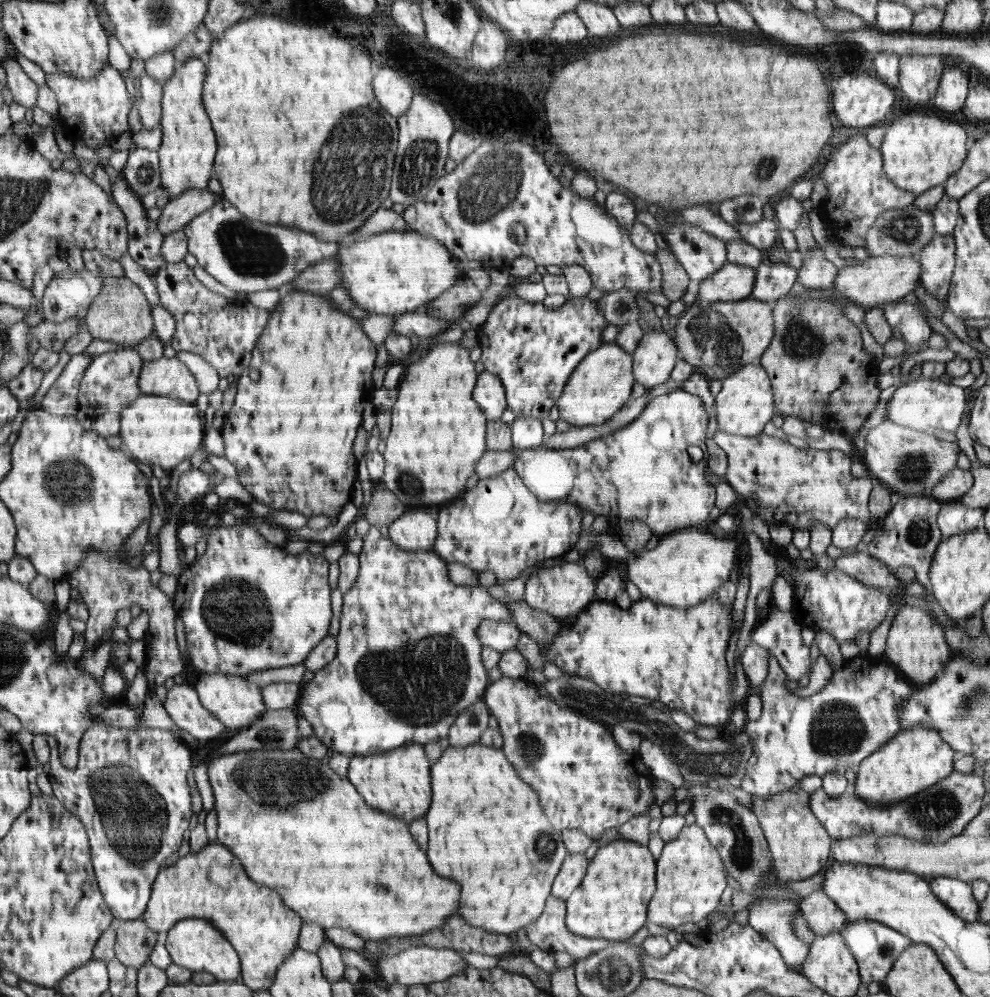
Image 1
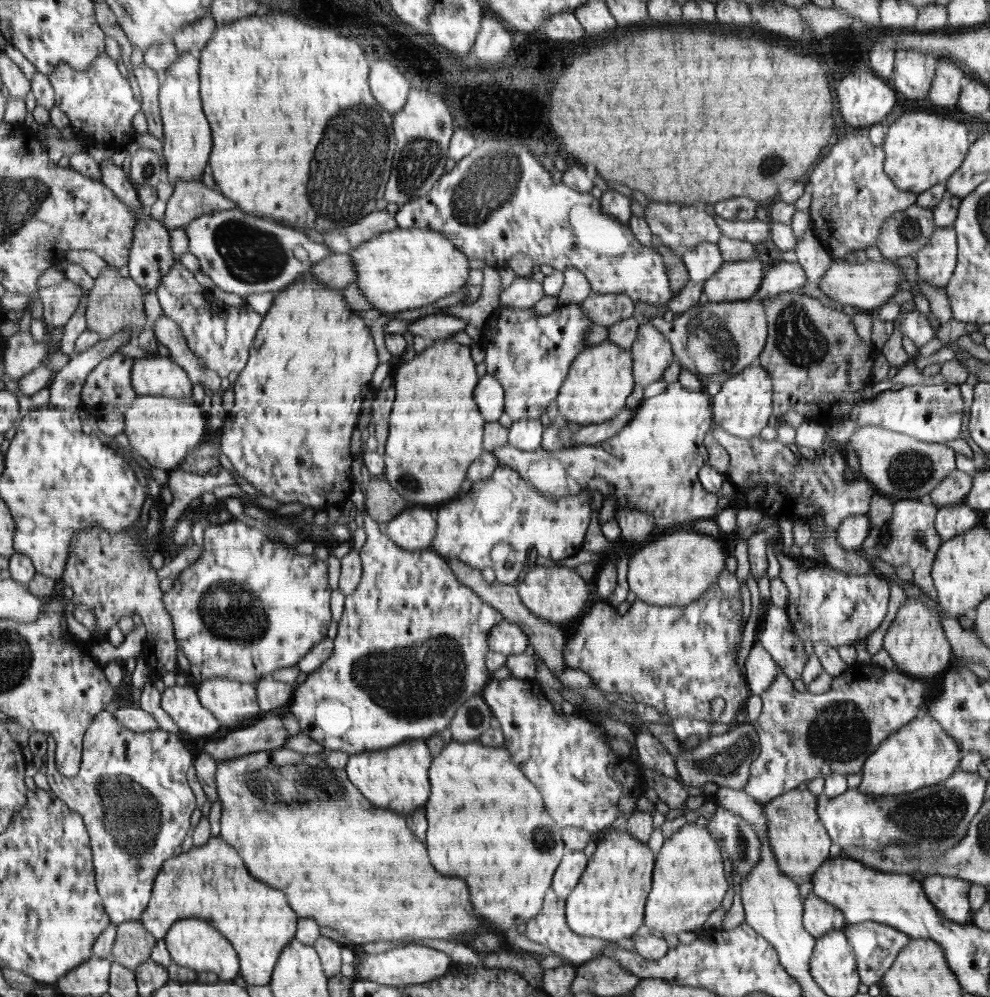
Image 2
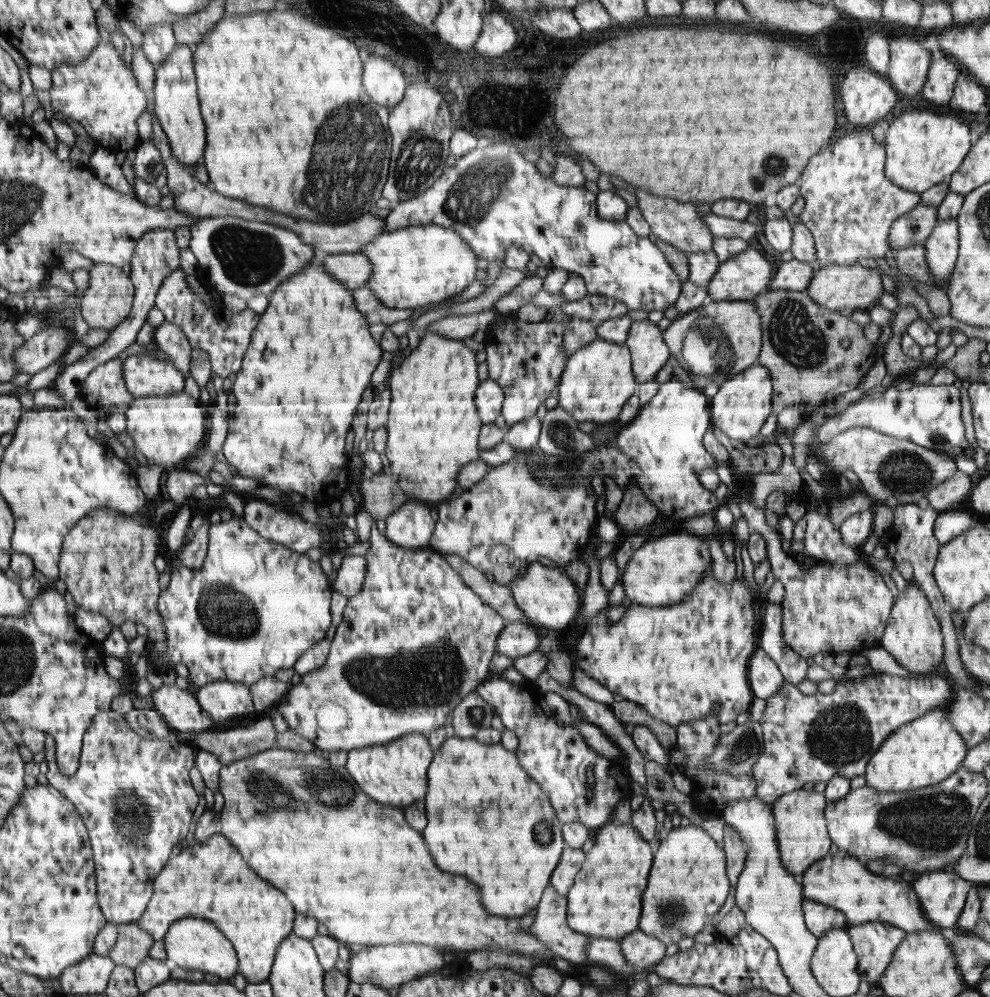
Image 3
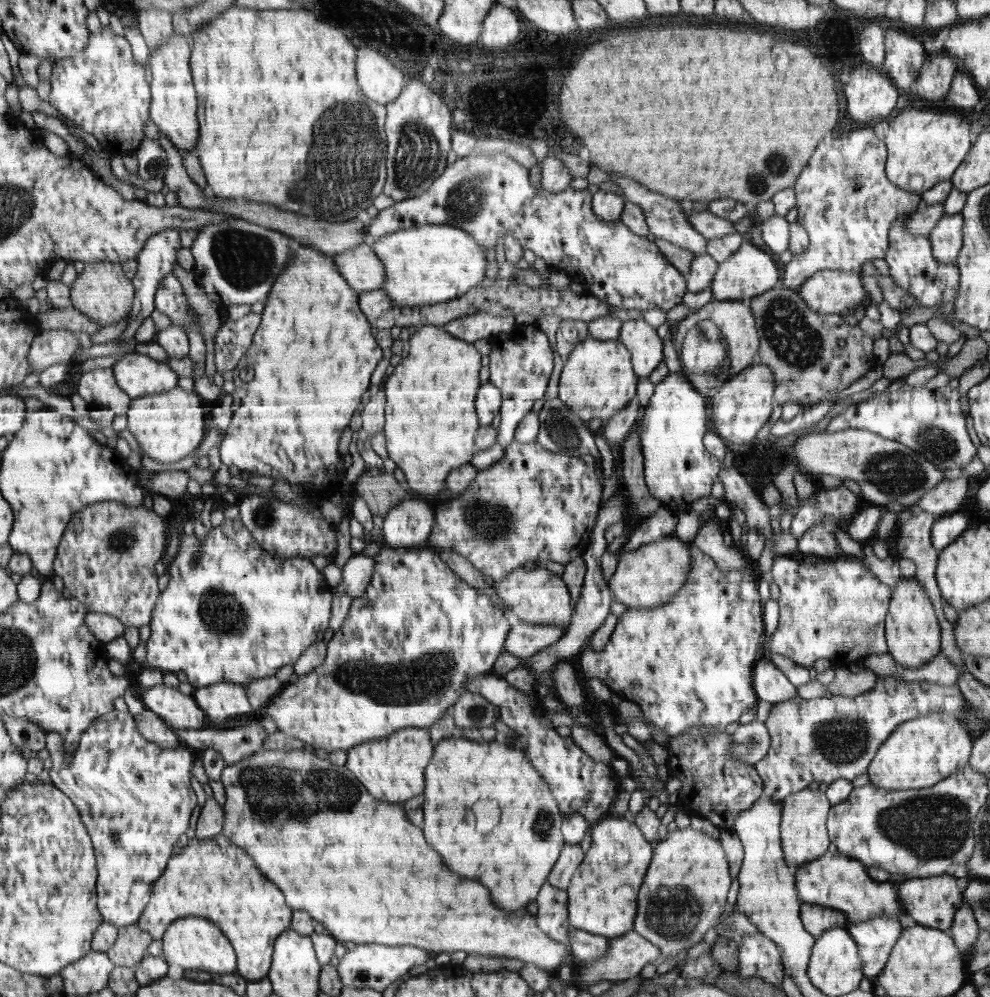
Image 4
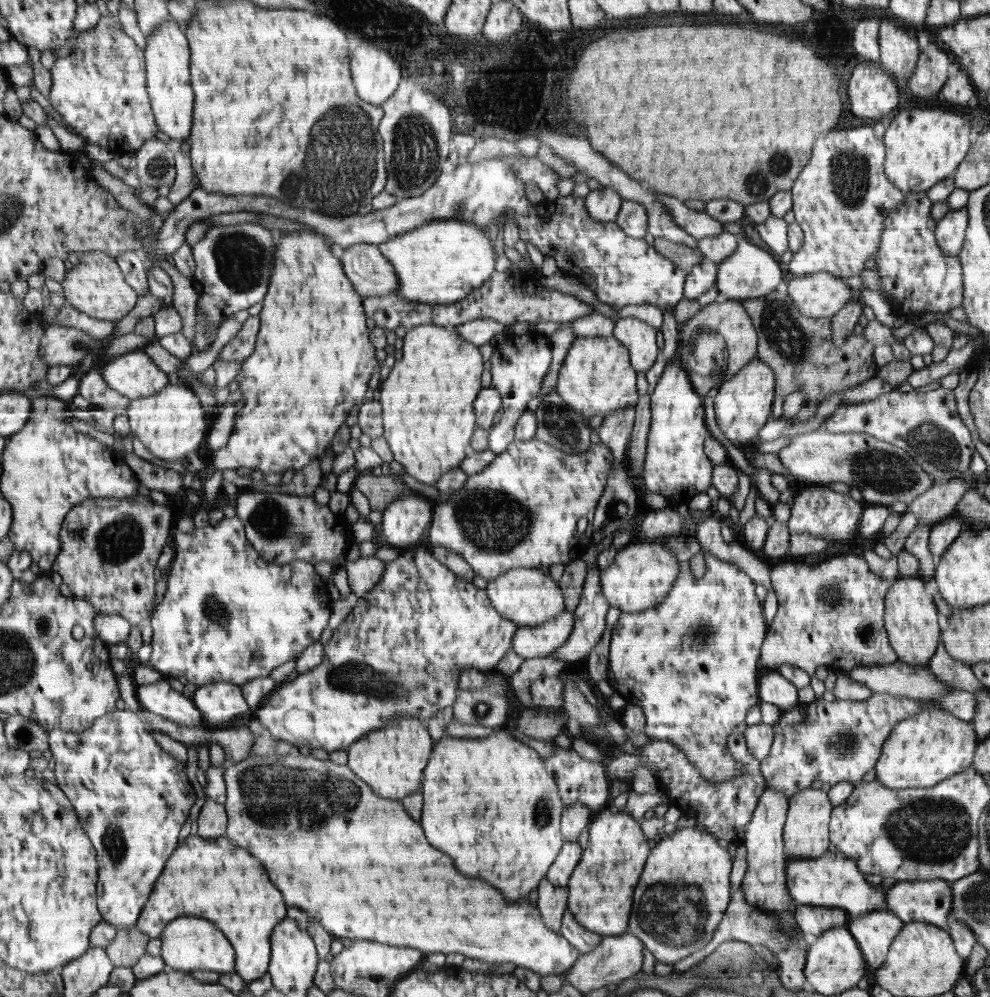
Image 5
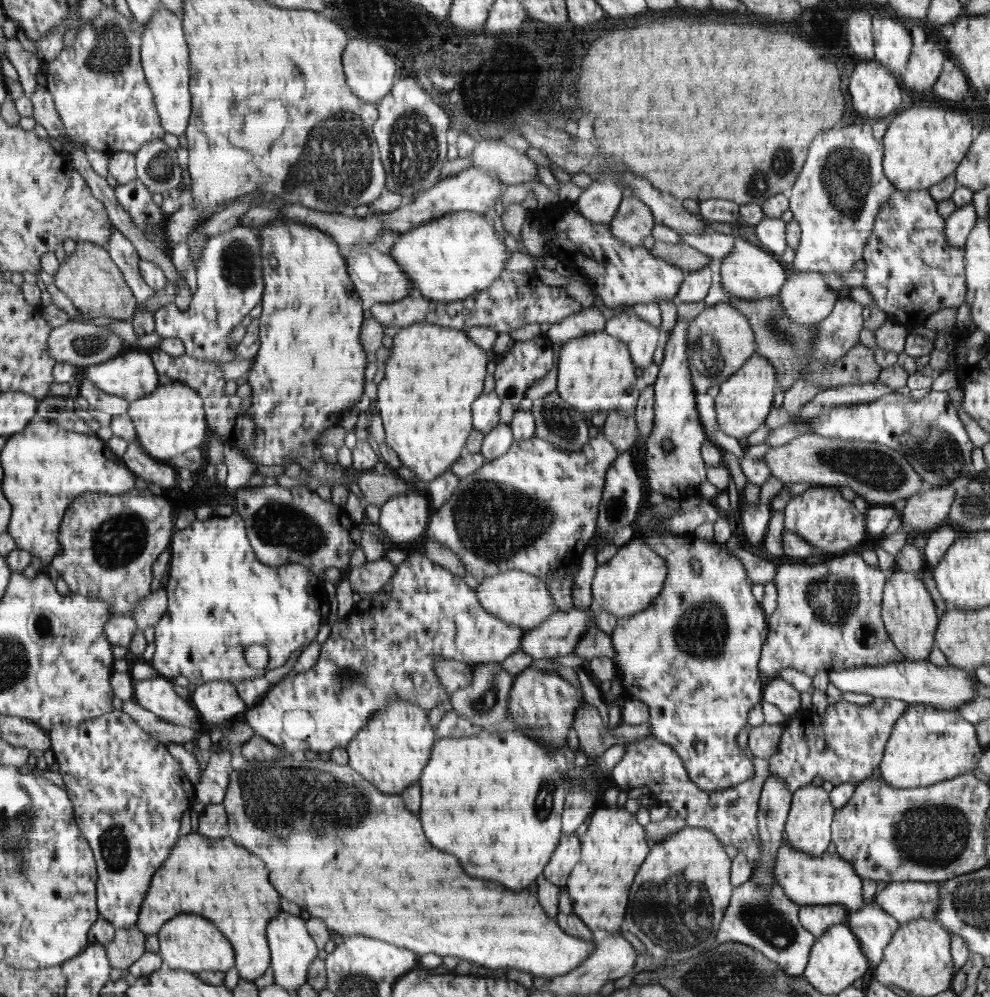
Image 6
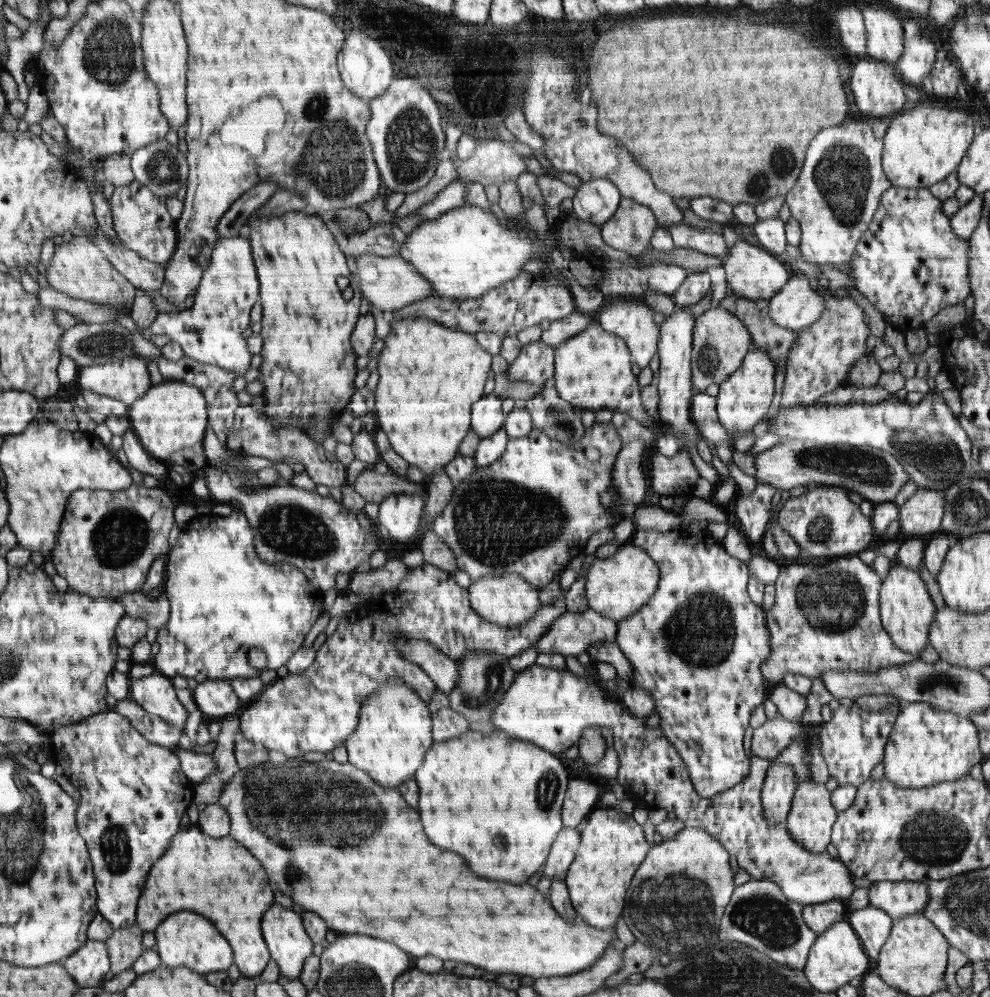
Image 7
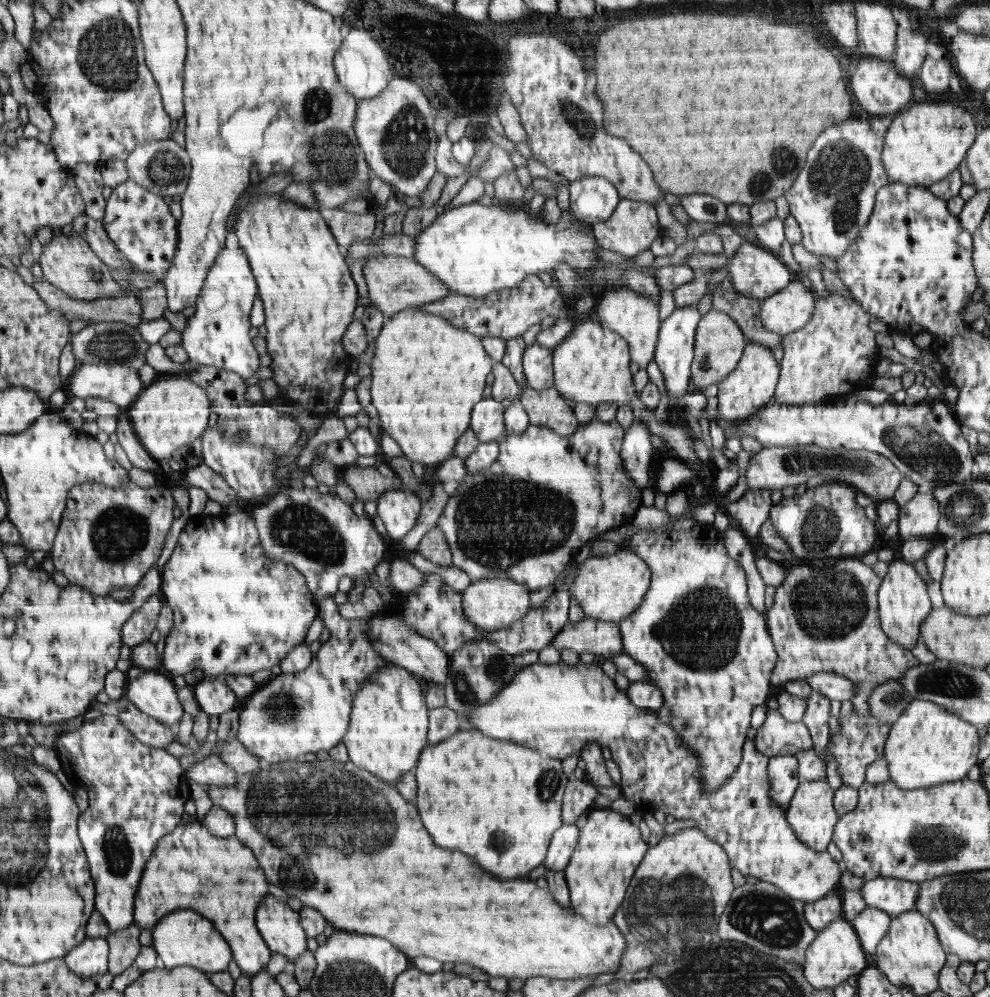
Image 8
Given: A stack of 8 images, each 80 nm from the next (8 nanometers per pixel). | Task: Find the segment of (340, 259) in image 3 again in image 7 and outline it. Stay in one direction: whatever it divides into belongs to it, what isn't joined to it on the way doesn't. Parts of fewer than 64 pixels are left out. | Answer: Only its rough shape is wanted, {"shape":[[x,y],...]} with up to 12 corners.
{"shape":[[364,252],[354,278],[382,312],[435,294],[400,255]]}

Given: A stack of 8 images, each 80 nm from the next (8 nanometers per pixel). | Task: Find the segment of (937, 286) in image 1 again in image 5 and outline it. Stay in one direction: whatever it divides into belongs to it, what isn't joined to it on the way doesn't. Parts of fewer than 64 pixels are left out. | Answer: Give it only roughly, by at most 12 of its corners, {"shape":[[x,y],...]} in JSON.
{"shape":[[966,208],[937,221],[935,237],[945,253],[962,250]]}

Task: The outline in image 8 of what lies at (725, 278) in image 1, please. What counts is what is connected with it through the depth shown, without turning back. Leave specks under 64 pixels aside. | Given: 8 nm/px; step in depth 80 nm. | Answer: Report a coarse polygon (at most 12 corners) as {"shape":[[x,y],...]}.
{"shape":[[743,243],[730,262],[733,288],[763,300],[790,284],[770,250]]}

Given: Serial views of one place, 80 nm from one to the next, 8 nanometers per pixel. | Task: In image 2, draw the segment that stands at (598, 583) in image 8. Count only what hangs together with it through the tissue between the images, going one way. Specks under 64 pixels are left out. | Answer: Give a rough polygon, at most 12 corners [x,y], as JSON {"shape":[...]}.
{"shape":[[707,533],[653,538],[629,558],[636,600],[686,606],[726,568]]}

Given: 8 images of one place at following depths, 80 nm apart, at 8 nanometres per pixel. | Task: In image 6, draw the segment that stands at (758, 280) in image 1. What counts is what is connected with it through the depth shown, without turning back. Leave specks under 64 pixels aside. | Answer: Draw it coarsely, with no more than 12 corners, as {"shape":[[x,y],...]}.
{"shape":[[870,124],[820,132],[797,272],[850,272],[895,186]]}

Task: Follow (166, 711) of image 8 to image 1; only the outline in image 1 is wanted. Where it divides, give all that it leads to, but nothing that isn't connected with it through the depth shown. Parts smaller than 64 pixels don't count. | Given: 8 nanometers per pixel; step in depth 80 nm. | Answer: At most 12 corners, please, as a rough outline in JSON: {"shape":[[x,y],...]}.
{"shape":[[174,685],[163,703],[170,718],[198,740],[224,726],[194,687]]}

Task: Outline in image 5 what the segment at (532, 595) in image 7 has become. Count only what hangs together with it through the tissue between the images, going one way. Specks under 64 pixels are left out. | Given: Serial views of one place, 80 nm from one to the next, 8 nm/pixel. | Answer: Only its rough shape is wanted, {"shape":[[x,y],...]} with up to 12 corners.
{"shape":[[518,568],[484,589],[496,612],[534,627],[566,612],[549,574]]}

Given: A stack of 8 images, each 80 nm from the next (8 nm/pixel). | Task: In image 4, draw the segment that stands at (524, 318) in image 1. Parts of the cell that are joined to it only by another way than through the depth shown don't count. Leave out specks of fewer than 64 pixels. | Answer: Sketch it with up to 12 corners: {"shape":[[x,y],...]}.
{"shape":[[535,324],[488,339],[489,382],[504,396],[497,443],[508,446],[554,370]]}

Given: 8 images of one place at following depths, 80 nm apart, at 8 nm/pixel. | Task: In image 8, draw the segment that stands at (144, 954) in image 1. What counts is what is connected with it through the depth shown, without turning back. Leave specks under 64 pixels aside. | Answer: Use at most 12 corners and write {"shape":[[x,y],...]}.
{"shape":[[139,925],[110,932],[110,974],[134,965],[142,948]]}

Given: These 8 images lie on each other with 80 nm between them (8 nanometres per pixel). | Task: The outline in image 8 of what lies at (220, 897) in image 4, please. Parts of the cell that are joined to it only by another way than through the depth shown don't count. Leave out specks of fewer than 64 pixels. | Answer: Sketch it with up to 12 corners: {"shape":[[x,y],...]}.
{"shape":[[199,820],[158,840],[134,897],[152,930],[190,908],[242,974],[268,966],[253,849]]}

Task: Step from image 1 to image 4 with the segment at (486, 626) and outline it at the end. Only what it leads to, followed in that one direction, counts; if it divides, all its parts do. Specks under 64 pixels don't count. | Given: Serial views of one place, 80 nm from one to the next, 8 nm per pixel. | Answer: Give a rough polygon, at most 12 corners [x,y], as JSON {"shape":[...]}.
{"shape":[[514,621],[504,652],[530,658],[564,638],[567,627]]}

